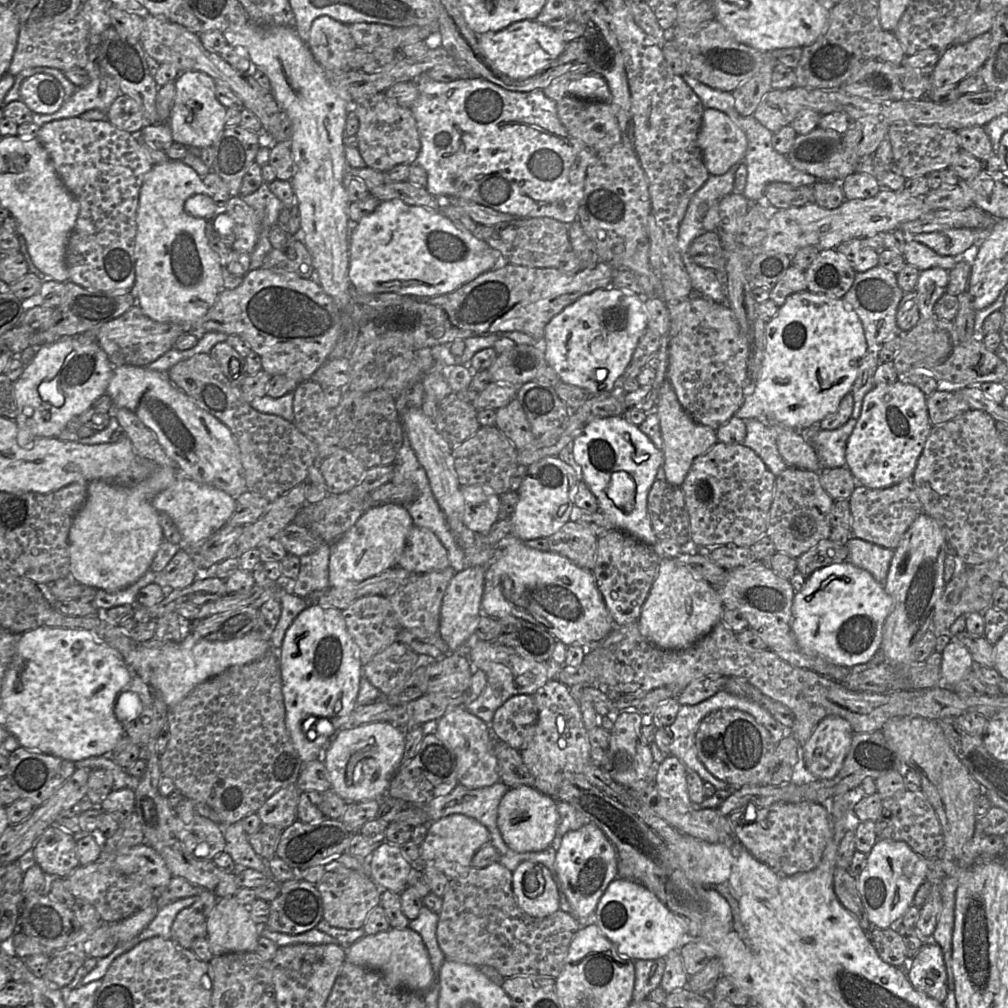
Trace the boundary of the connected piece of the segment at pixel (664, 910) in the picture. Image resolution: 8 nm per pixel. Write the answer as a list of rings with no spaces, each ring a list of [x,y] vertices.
[[[616,877],[599,899],[590,919],[600,932],[615,946],[619,954],[627,955],[631,960],[651,960],[666,957],[670,951],[682,947],[682,937],[688,933],[686,922],[671,912],[657,896],[641,883]]]

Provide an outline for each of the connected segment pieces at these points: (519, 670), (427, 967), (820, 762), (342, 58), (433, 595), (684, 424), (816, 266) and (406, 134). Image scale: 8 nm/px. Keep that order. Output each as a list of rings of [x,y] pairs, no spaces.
[[[473,638],[468,647],[468,659],[475,669],[483,670],[487,675],[487,684],[482,693],[466,709],[485,723],[490,724],[495,711],[510,697],[519,694],[534,695],[547,681],[557,679],[561,665],[552,659],[535,661],[517,654],[513,649],[495,642],[486,642]]]
[[[409,927],[364,935],[344,951],[346,961],[380,972],[393,988],[424,993],[432,984],[433,969],[426,946],[422,937]]]
[[[837,715],[822,719],[802,746],[805,766],[817,780],[831,780],[842,768],[854,731],[850,723]]]
[[[321,15],[312,22],[307,44],[325,70],[350,70],[346,55],[357,45],[348,24]]]
[[[448,567],[444,570],[413,574],[406,585],[388,596],[403,629],[422,629],[429,634],[439,632],[442,601],[446,589],[456,573],[452,567]]]
[[[665,379],[660,388],[656,412],[660,419],[664,442],[663,455],[666,481],[673,486],[680,487],[694,460],[718,442],[717,432],[709,426],[694,421],[680,404],[669,379]]]
[[[824,249],[805,270],[807,290],[842,299],[851,288],[856,271],[845,255],[836,249]]]
[[[384,92],[366,99],[360,99],[352,105],[359,119],[358,150],[366,166],[380,172],[387,172],[399,164],[411,165],[416,162],[421,142],[415,117],[411,108],[400,106],[394,99],[386,97]]]

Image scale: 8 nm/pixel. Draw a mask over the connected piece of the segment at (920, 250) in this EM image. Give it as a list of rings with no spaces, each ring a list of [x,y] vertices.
[[[908,237],[903,257],[907,264],[916,267],[920,271],[939,267],[950,271],[957,264],[953,256],[941,256],[928,246]]]

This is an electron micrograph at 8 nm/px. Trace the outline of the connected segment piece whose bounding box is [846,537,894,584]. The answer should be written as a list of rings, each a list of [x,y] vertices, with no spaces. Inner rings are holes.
[[[851,537],[846,546],[849,550],[848,561],[870,572],[878,582],[884,584],[894,556],[894,550],[856,537]]]

